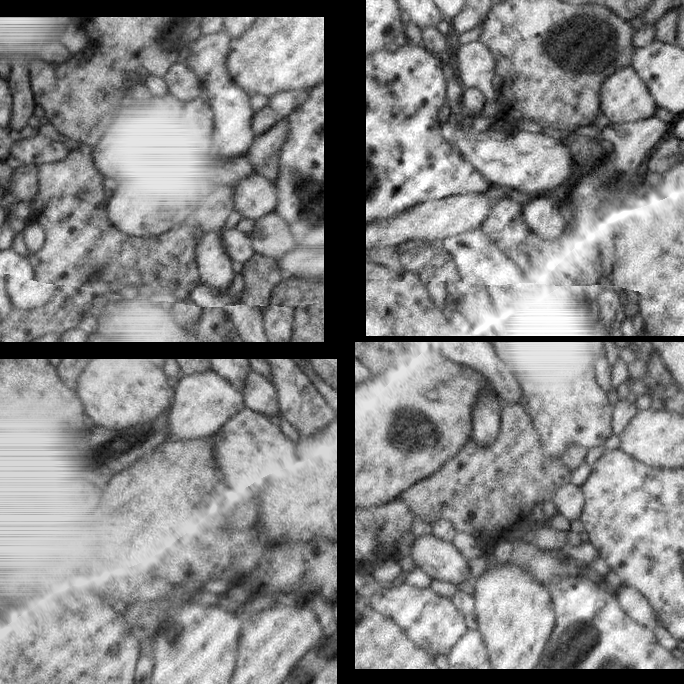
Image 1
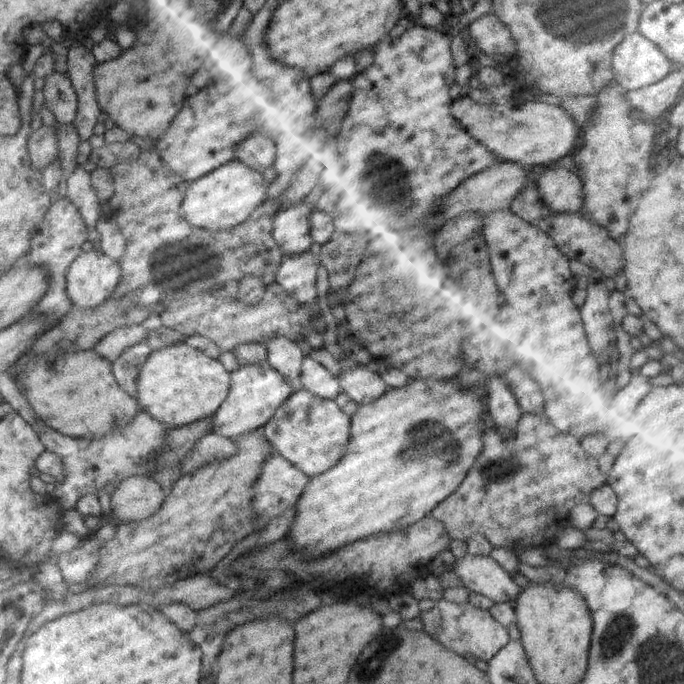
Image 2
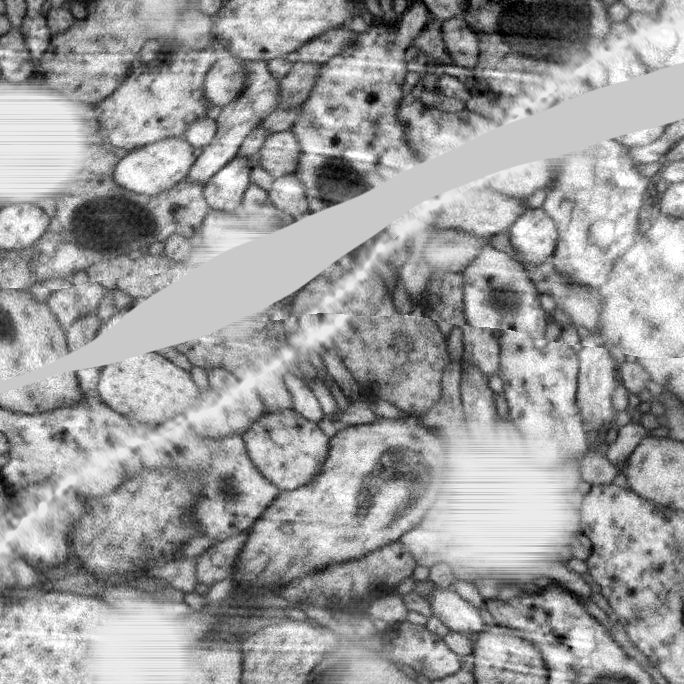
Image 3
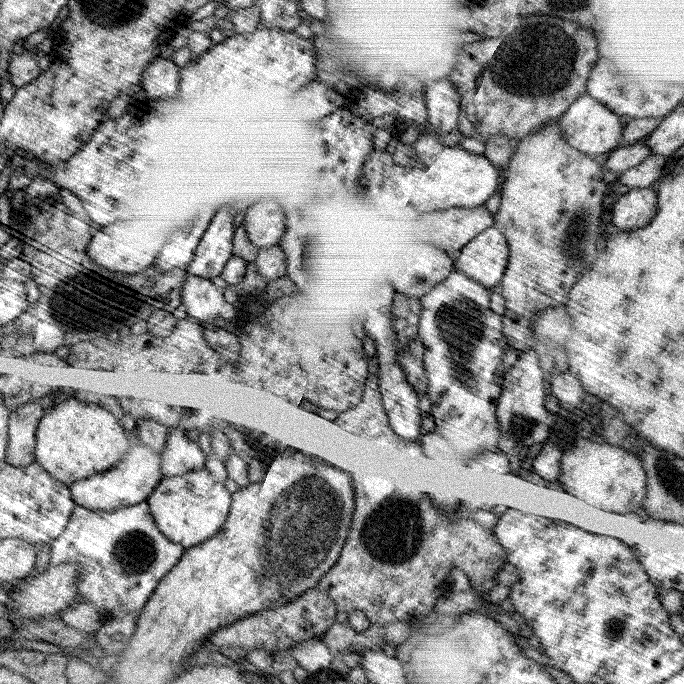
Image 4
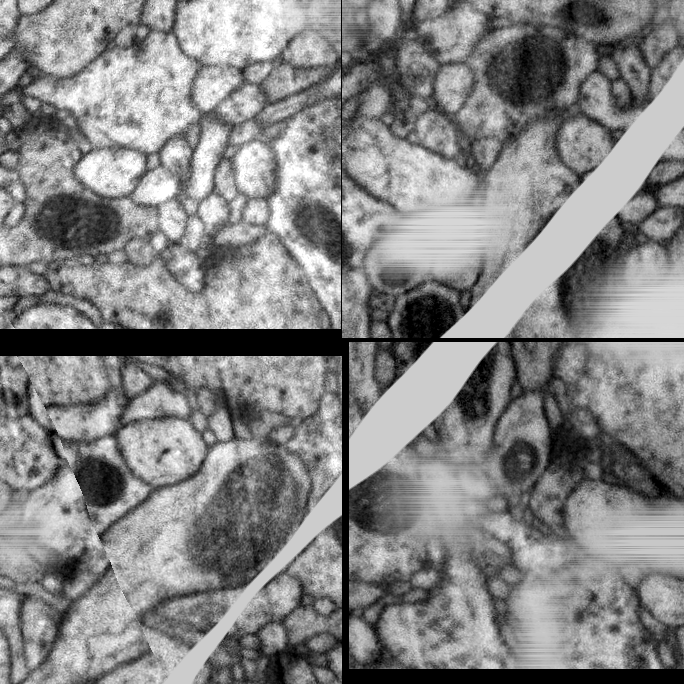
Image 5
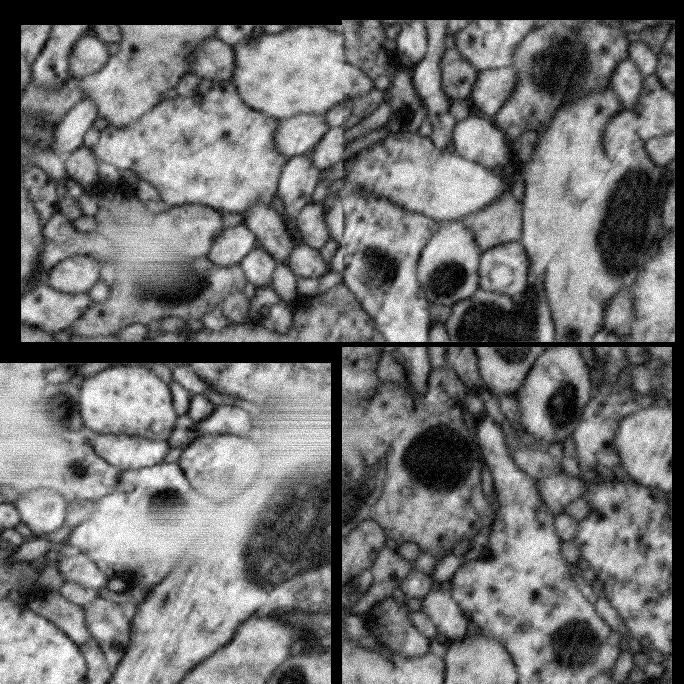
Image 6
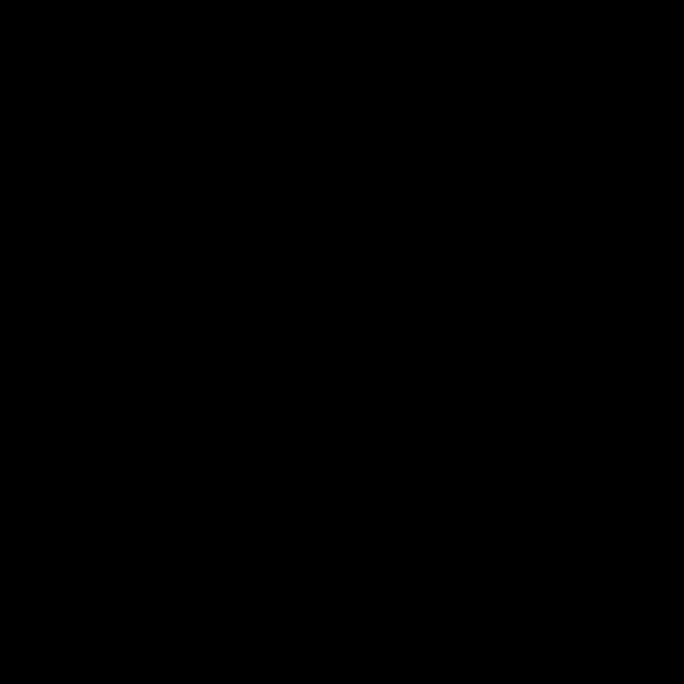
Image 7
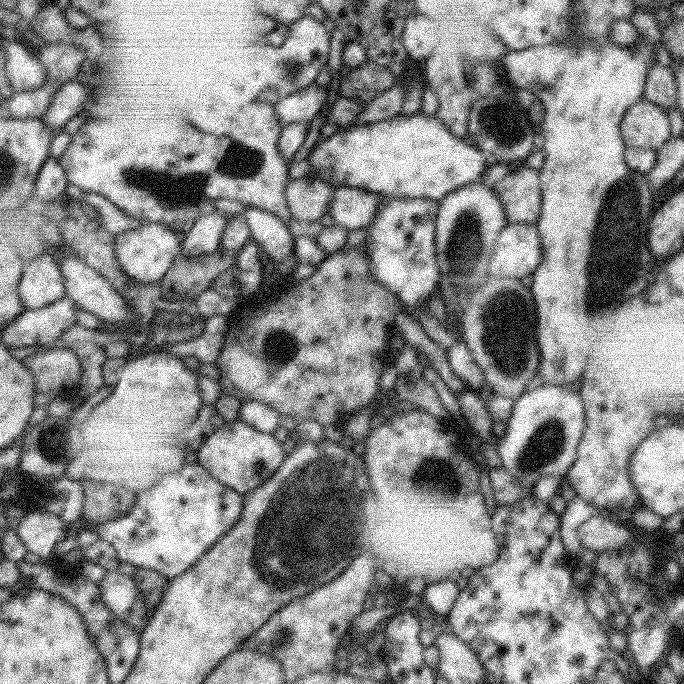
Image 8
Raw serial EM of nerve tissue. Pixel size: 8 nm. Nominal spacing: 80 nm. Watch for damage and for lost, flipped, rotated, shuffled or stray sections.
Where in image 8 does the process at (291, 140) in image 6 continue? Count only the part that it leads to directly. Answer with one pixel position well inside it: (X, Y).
(302, 107)

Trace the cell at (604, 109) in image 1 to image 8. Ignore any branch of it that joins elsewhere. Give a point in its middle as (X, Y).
(646, 127)

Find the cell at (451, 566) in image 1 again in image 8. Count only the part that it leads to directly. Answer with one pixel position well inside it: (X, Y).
(458, 663)

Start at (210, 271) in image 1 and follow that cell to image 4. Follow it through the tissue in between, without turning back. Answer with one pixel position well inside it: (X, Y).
(213, 253)

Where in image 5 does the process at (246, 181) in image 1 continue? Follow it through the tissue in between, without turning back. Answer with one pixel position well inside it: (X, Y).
(253, 166)

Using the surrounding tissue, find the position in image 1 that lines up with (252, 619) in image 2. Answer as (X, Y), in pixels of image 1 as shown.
(195, 618)

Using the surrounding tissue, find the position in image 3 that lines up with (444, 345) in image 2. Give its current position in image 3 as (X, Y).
(428, 373)

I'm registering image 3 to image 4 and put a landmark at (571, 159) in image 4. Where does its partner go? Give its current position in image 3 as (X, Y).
(620, 152)

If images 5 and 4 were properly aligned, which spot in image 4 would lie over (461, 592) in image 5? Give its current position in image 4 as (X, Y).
(477, 608)

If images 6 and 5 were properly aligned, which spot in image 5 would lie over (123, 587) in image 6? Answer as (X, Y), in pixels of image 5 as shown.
(53, 578)

